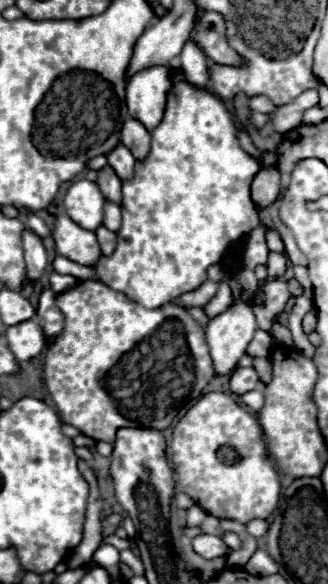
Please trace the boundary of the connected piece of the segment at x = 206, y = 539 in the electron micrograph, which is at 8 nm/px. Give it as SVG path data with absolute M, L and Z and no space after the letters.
M199 534L193 538L193 550L197 554L201 554L203 558L217 558L217 556L225 556L227 554L227 546L219 536L213 534Z

